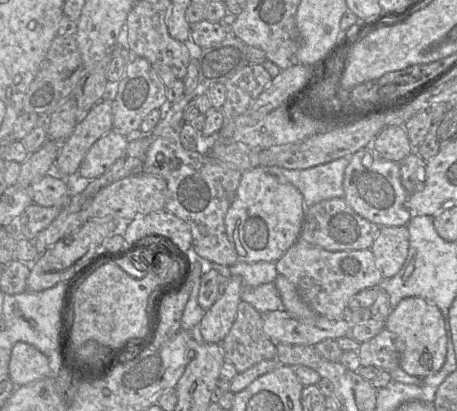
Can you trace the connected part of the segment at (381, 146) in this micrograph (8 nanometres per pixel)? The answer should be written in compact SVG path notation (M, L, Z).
M386 126L373 140L372 149L383 159L400 163L415 149L404 126Z

